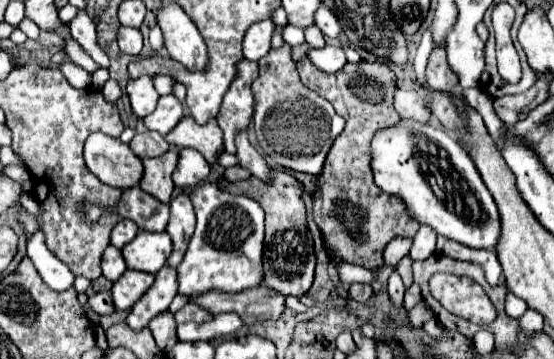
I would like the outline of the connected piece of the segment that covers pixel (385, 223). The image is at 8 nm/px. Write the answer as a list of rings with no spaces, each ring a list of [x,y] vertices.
[[[303,55],[303,59],[297,63],[297,71],[299,77],[303,81],[303,85],[311,87],[313,91],[317,91],[319,95],[323,95],[339,115],[343,115],[345,119],[345,129],[343,133],[335,139],[327,161],[323,165],[323,171],[319,175],[317,181],[317,189],[313,193],[313,217],[315,223],[319,225],[325,245],[329,249],[329,255],[333,259],[335,265],[339,263],[351,263],[351,265],[361,265],[361,267],[381,267],[383,265],[383,251],[387,247],[387,243],[397,237],[397,235],[407,235],[413,237],[419,229],[419,225],[415,221],[411,221],[405,213],[405,205],[401,203],[401,199],[391,197],[387,193],[383,193],[375,183],[373,183],[373,175],[371,175],[371,153],[369,153],[369,143],[375,135],[377,129],[383,129],[391,123],[395,123],[399,119],[397,111],[393,109],[393,91],[395,91],[395,73],[385,65],[385,63],[367,63],[361,61],[359,65],[351,65],[347,63],[341,71],[337,73],[325,73],[321,69],[317,69],[307,55]]]

